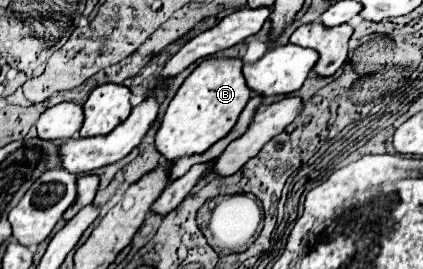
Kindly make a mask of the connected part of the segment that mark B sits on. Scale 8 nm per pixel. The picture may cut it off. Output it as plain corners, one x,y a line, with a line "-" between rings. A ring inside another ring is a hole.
204,59
180,85
176,95
172,97
162,123
156,131
156,151
168,159
176,161
186,155
198,155
210,149
216,141
226,137
238,115
246,107
250,99
248,85
242,75
240,59

